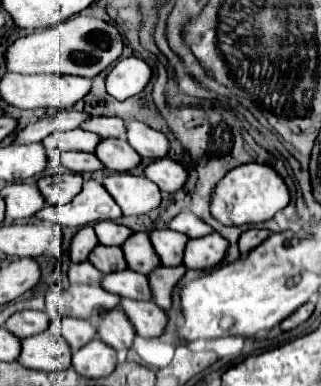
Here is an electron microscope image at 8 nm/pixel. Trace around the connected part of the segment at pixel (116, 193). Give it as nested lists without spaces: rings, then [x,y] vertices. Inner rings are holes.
[[[112,172],[102,178],[102,186],[122,208],[124,216],[140,216],[154,210],[160,204],[160,190],[144,176],[128,172]]]

